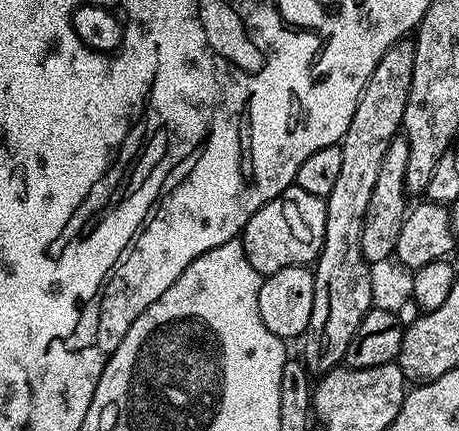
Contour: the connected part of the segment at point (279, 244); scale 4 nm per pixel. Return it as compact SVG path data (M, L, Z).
M292 187L286 189L279 197L265 202L258 211L251 216L249 223L243 228L241 240L247 260L253 263L253 267L261 275L270 275L281 271L290 265L310 266L318 258L323 249L323 240L325 239L325 227L327 226L327 202L322 197L313 195L309 191Z

